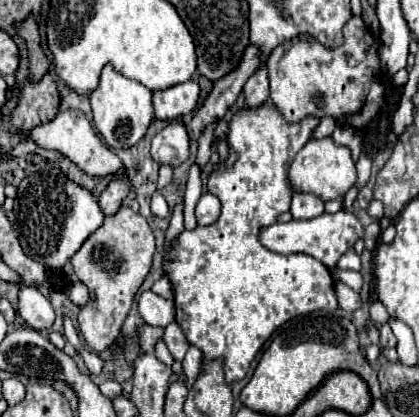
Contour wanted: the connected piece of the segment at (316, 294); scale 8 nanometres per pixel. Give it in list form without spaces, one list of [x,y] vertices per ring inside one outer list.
[[[265,102],[257,108],[245,106],[235,112],[225,132],[229,156],[221,160],[207,178],[207,190],[223,204],[221,216],[213,226],[197,226],[191,232],[183,230],[175,248],[165,256],[171,258],[171,262],[163,260],[165,276],[171,280],[175,292],[177,324],[183,328],[189,344],[203,352],[203,358],[223,358],[225,380],[229,384],[245,378],[257,352],[281,324],[301,314],[337,308],[335,282],[325,264],[307,254],[283,256],[269,252],[259,240],[261,228],[275,224],[281,214],[289,212],[293,194],[289,184],[289,164],[307,144],[319,122],[319,116],[307,116],[297,124],[289,124],[271,102]]]

